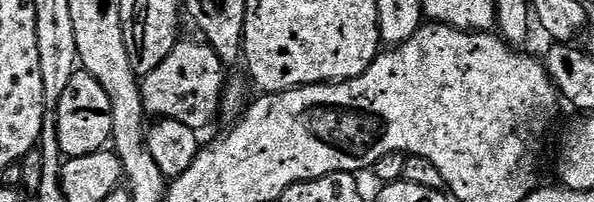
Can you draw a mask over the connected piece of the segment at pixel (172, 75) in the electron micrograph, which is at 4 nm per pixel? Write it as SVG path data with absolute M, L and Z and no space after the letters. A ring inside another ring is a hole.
M184 40L173 48L171 45L161 64L154 66L154 70L140 80L140 93L149 117L182 122L182 126L203 130L215 118L216 110L221 109L226 65L207 42L196 40Z

